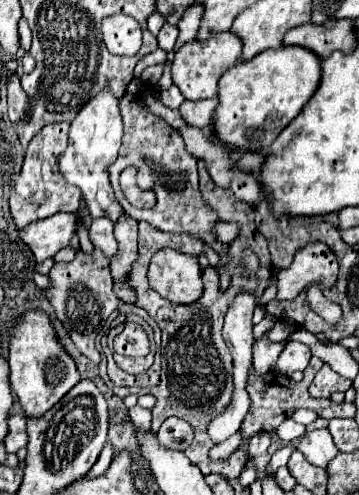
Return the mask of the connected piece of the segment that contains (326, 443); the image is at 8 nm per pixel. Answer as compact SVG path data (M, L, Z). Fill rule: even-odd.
M316 429L302 437L298 449L306 455L306 459L316 467L326 467L336 455L336 445L332 443L332 435L328 429Z

